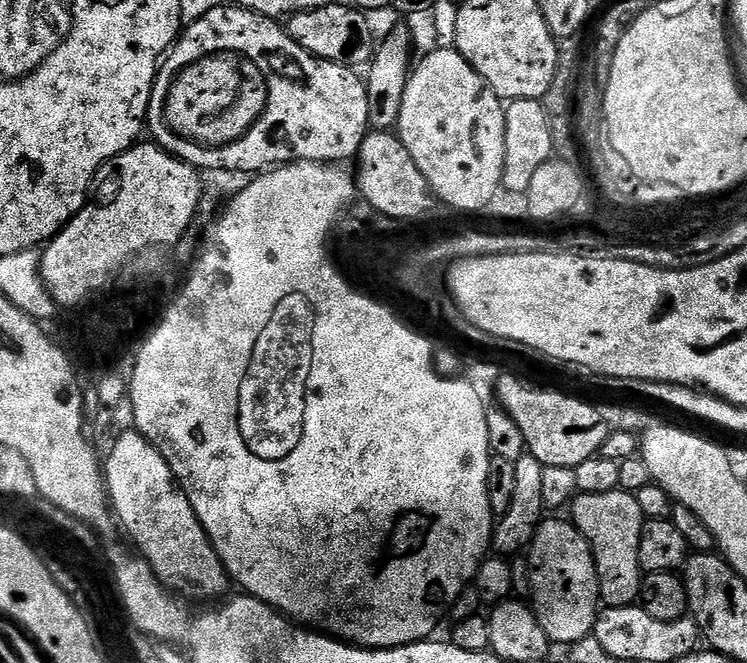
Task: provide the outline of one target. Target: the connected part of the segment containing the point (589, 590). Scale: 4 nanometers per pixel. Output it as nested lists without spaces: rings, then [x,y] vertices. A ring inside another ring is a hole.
[[[545,519],[532,540],[530,600],[549,641],[553,645],[571,646],[582,638],[593,635],[598,615],[596,604],[598,605],[600,600],[600,587],[596,585],[596,563],[590,546],[575,524],[564,520]]]

